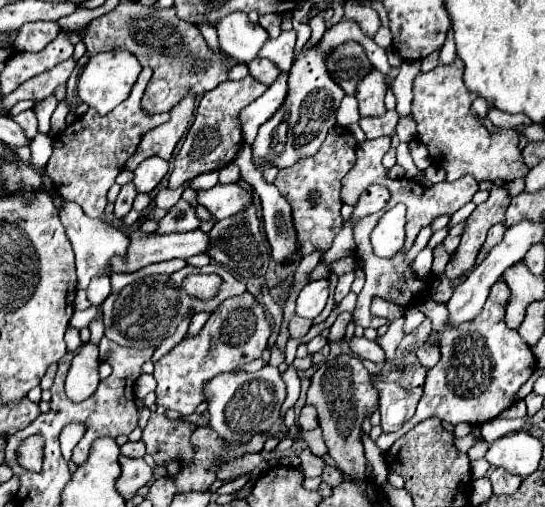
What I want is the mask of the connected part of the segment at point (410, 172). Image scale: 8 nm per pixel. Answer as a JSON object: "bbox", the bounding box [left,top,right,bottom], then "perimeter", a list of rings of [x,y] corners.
{"bbox":[396,144,418,178],"perimeter":[[[400,144],[398,148],[396,148],[396,162],[404,168],[404,176],[406,178],[414,178],[416,176],[416,172],[418,172],[418,168],[414,166],[414,162],[412,162],[412,156],[410,156],[410,148],[408,148],[408,144]]]}

